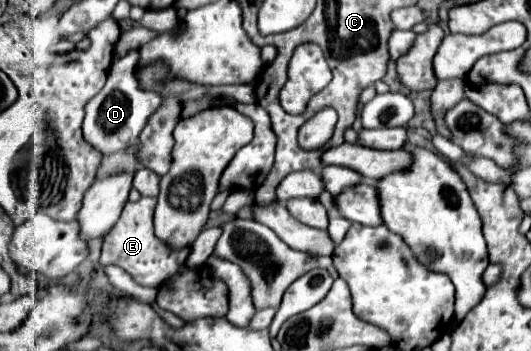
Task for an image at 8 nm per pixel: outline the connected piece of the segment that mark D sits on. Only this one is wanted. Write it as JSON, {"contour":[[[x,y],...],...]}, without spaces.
{"contour":[[[130,49],[120,61],[116,61],[110,69],[108,81],[104,89],[88,101],[86,105],[86,117],[84,117],[84,139],[90,141],[94,149],[98,149],[102,155],[112,155],[120,149],[130,147],[138,133],[142,131],[142,125],[146,125],[146,119],[154,109],[160,105],[160,97],[156,93],[144,93],[138,89],[138,83],[134,81],[134,67],[138,63],[138,49]]]}

